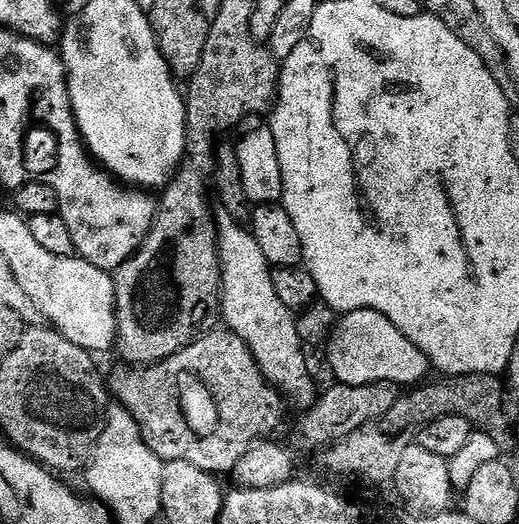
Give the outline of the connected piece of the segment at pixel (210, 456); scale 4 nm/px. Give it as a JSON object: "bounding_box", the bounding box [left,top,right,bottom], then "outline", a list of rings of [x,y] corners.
{"bounding_box":[110,329,283,477],"outline":[[[215,329],[209,331],[207,335],[202,336],[192,345],[180,349],[172,357],[168,357],[165,363],[151,363],[149,365],[126,365],[123,371],[118,371],[110,379],[110,387],[114,390],[114,395],[119,404],[126,408],[126,411],[132,413],[134,420],[140,425],[142,435],[146,438],[146,444],[158,454],[158,458],[166,463],[175,463],[176,461],[188,461],[196,465],[196,469],[204,469],[215,477],[222,477],[222,474],[233,472],[234,466],[240,462],[249,451],[254,448],[255,443],[260,443],[271,438],[270,435],[278,427],[278,422],[282,419],[283,396],[274,384],[266,379],[266,374],[258,368],[258,363],[254,360],[254,355],[248,345],[233,331],[229,329]]]}

